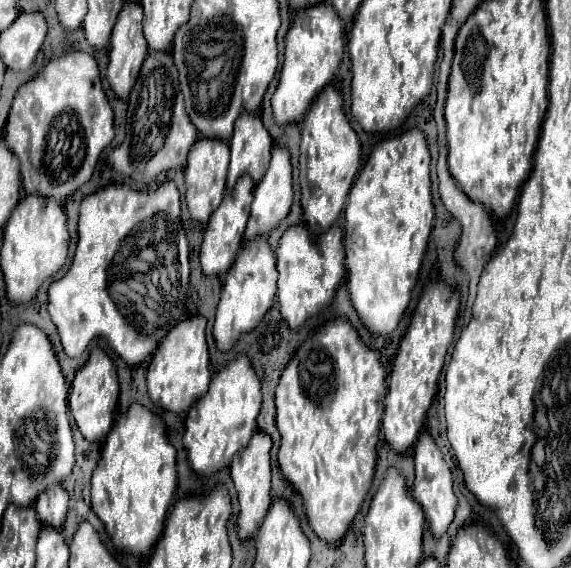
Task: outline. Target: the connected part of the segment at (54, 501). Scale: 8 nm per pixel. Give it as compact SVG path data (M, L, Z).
M54 485L48 491L40 493L34 509L44 527L62 529L68 513L68 493L62 485Z

